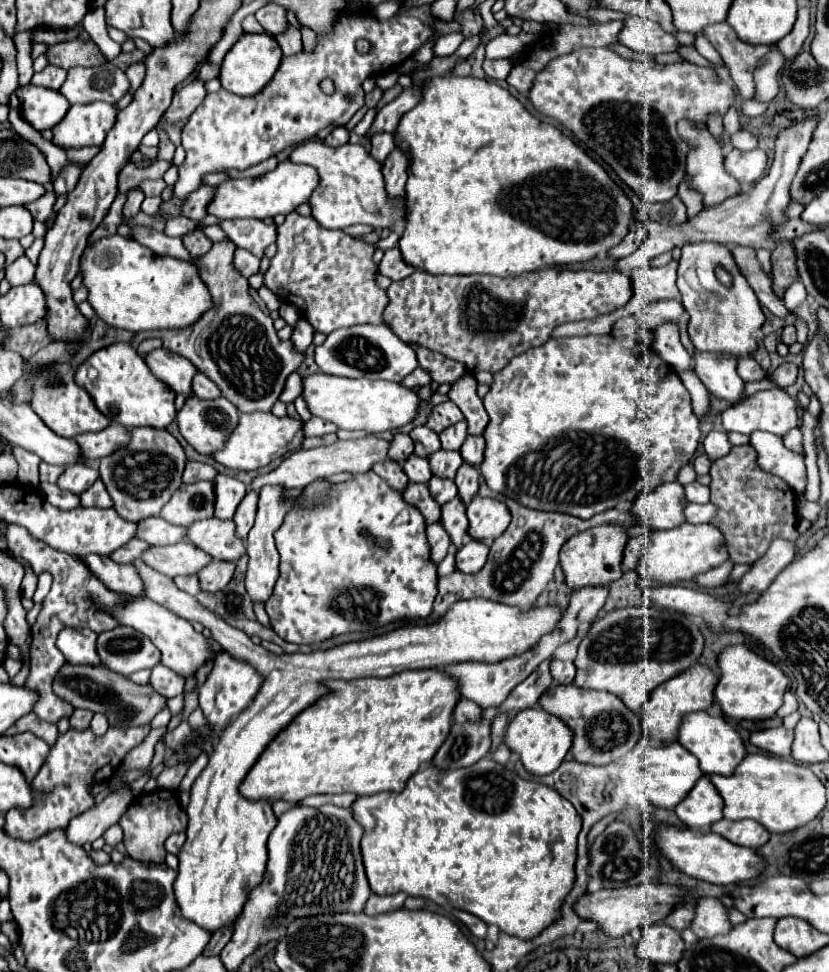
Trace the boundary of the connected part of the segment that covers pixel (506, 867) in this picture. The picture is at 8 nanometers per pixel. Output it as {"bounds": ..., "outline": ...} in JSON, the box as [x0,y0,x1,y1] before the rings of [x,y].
{"bounds":[352,755,582,939],"outline":[[[492,755],[472,767],[454,771],[424,765],[412,775],[402,793],[384,791],[358,797],[352,811],[366,827],[362,855],[368,883],[376,895],[404,891],[440,907],[450,903],[454,909],[472,913],[508,935],[534,939],[562,917],[564,899],[574,889],[576,837],[582,825],[574,805],[556,789],[524,781],[514,769],[498,765]]]}

